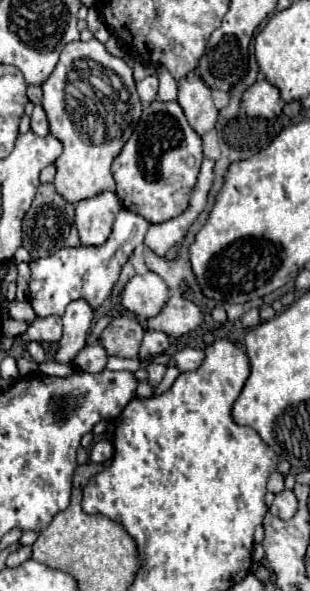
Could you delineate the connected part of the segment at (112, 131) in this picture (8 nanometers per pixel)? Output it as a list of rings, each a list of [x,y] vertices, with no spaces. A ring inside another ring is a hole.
[[[97,39],[71,41],[63,49],[51,77],[43,83],[43,109],[49,117],[51,135],[55,135],[63,143],[63,155],[55,161],[57,175],[53,179],[53,185],[57,193],[63,195],[69,203],[79,203],[81,199],[91,199],[99,193],[115,191],[111,163],[121,153],[123,145],[127,143],[141,119],[141,103],[135,91],[131,67],[123,59],[109,55],[105,51],[105,45]]]

